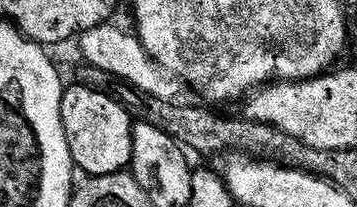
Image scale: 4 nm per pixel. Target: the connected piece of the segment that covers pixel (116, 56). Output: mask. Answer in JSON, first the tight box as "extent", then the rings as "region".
{"extent":[76,21,184,103],"region":[[[107,21],[96,25],[92,29],[82,32],[77,36],[76,44],[82,50],[81,57],[87,64],[90,64],[100,73],[106,71],[110,75],[115,75],[118,79],[123,79],[123,84],[129,85],[143,91],[145,95],[156,97],[160,101],[169,103],[181,100],[183,98],[184,84],[177,75],[168,73],[163,67],[158,66],[156,60],[144,49],[144,45],[138,40],[137,34],[121,31],[114,24],[114,21]]]}

